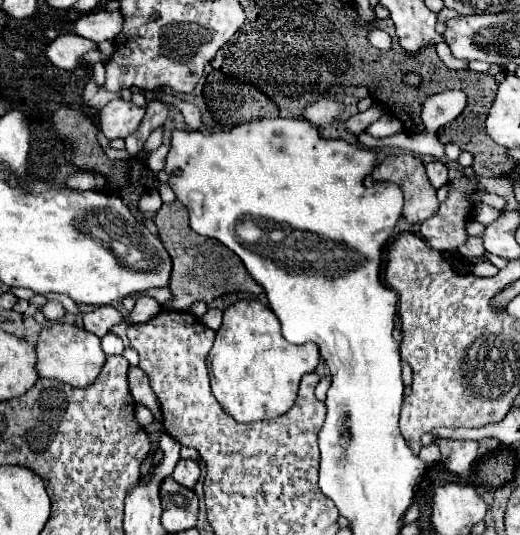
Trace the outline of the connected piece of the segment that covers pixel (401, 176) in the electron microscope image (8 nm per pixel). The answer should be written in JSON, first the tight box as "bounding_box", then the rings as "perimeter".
{"bounding_box":[367,154,439,224],"perimeter":[[[413,154],[387,156],[383,162],[379,162],[373,168],[371,176],[367,178],[367,184],[373,184],[375,180],[399,182],[405,196],[403,218],[409,224],[427,220],[439,208],[435,188],[429,184],[427,174],[425,174],[425,164],[421,162],[421,158]]]}

